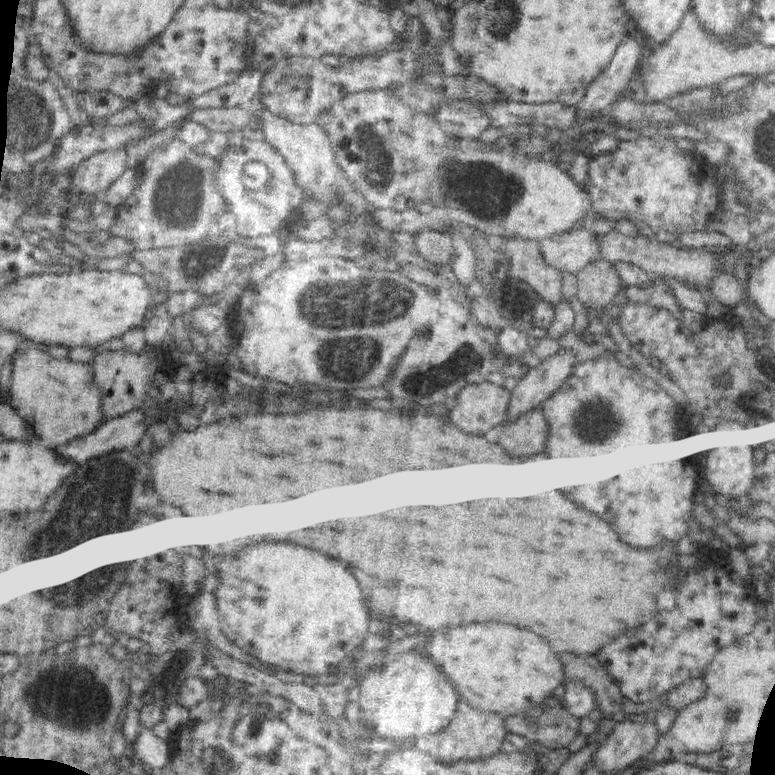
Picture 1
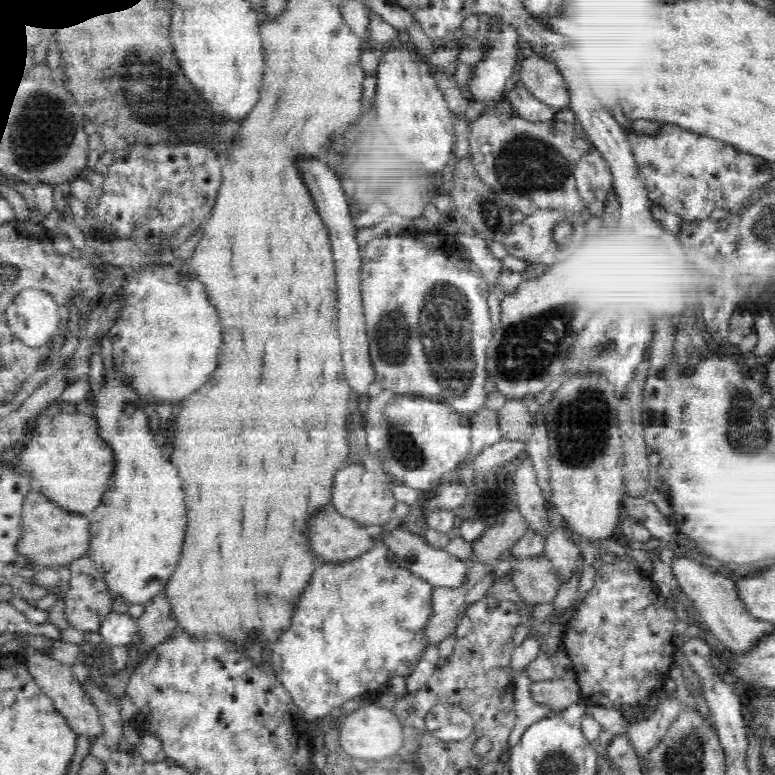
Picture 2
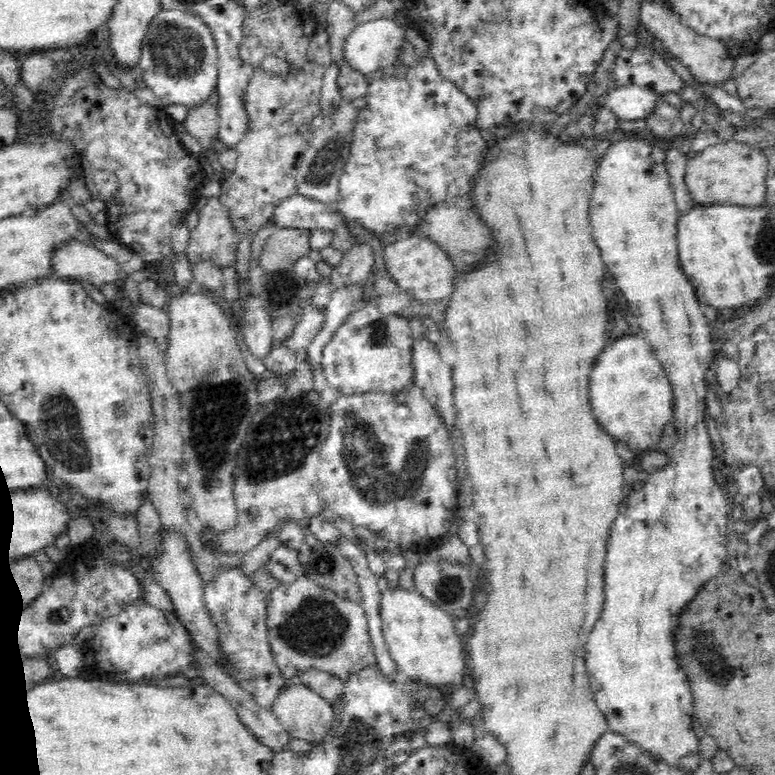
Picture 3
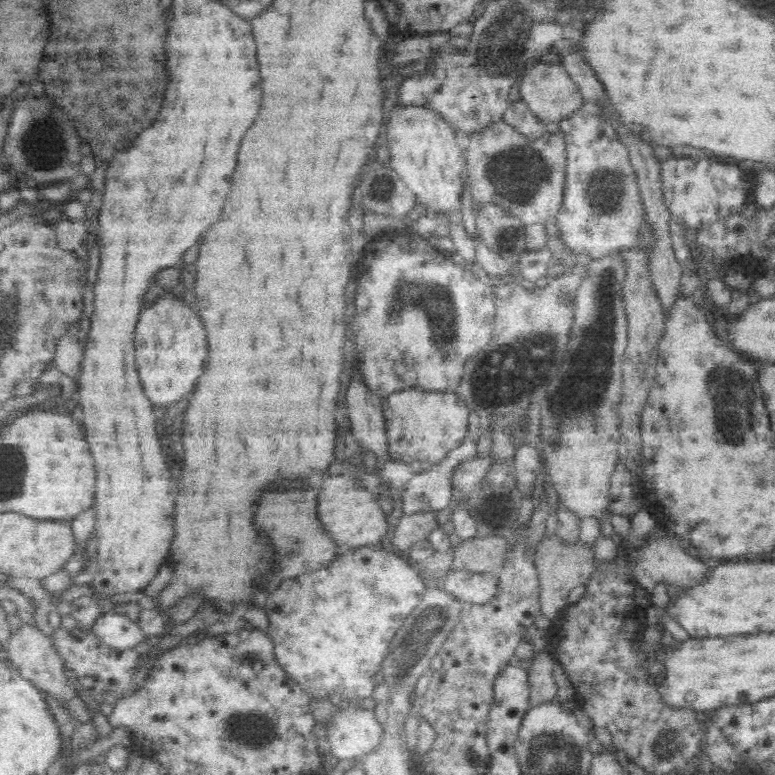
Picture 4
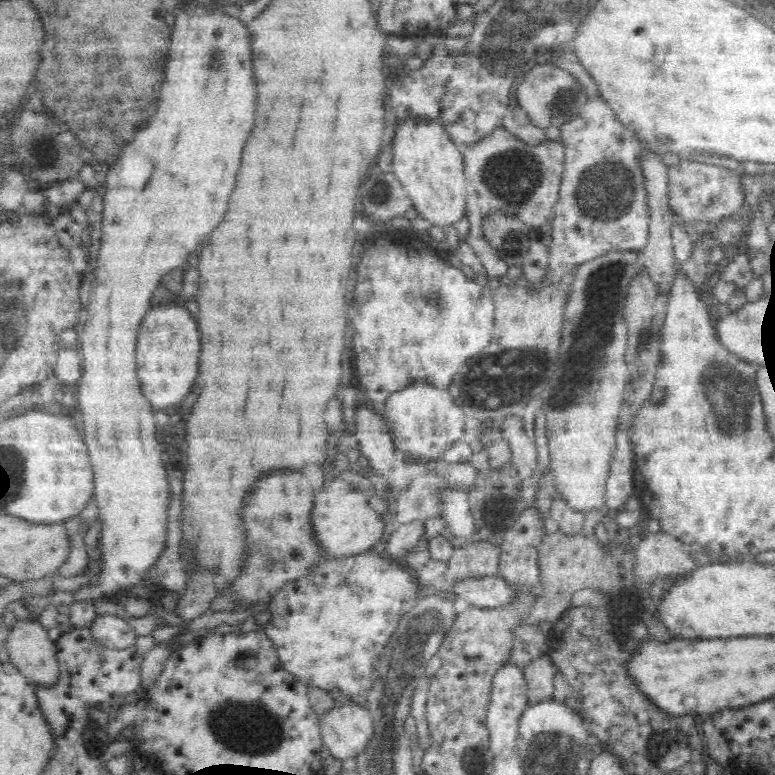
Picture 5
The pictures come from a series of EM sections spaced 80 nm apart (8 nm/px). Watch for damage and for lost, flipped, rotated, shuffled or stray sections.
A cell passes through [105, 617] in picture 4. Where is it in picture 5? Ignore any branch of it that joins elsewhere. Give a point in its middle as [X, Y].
[112, 631]

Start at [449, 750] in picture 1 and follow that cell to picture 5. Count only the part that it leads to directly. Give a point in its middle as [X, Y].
[11, 546]

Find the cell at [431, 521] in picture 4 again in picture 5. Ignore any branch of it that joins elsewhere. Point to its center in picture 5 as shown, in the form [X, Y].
[406, 535]

